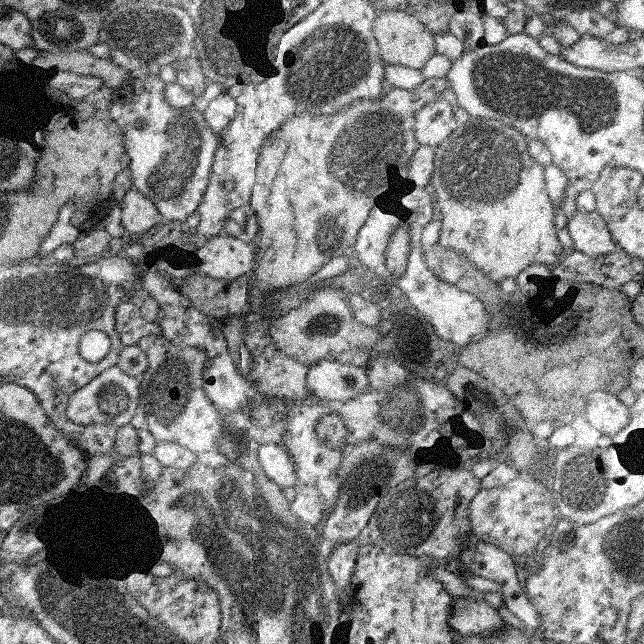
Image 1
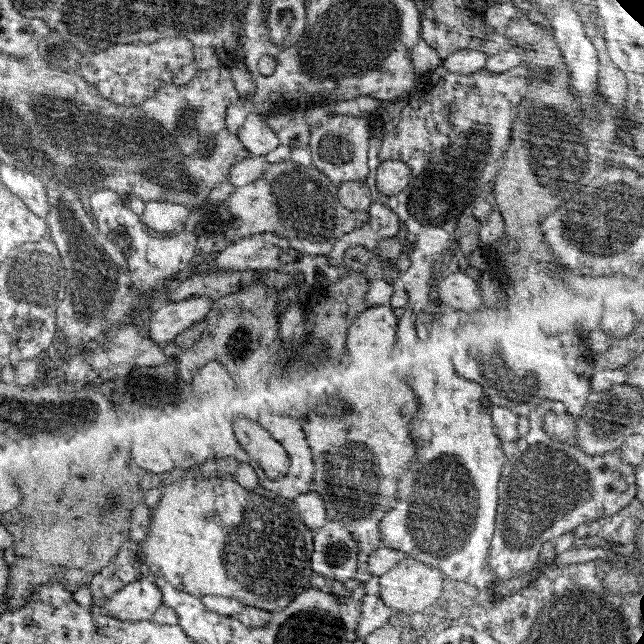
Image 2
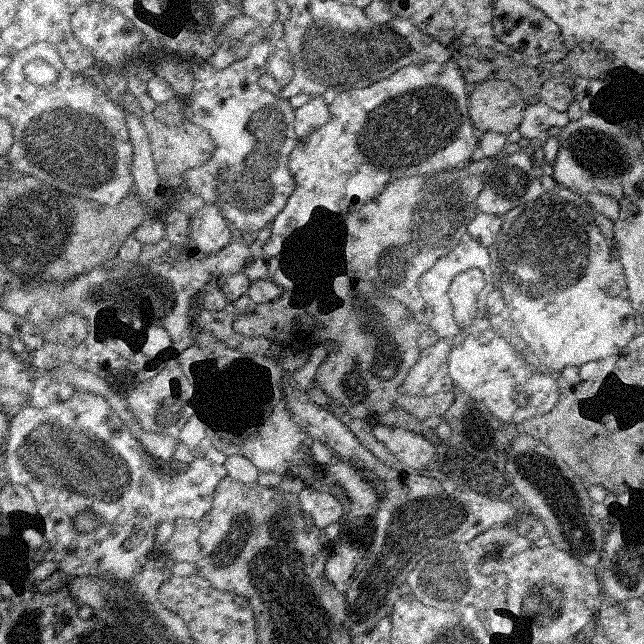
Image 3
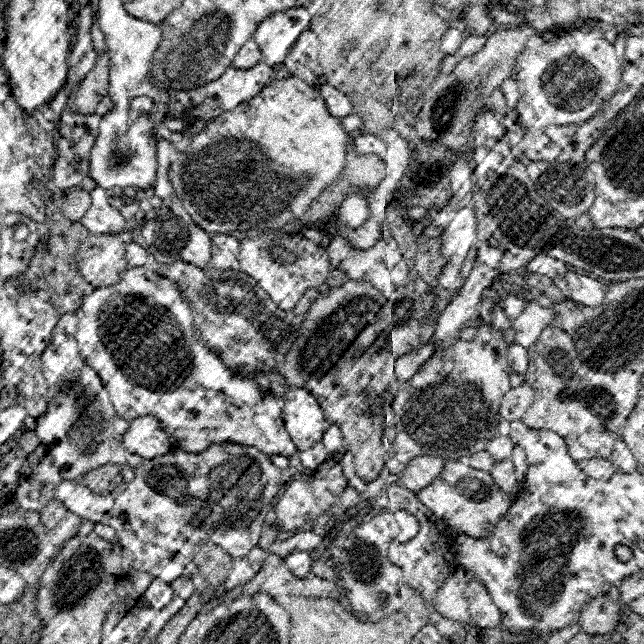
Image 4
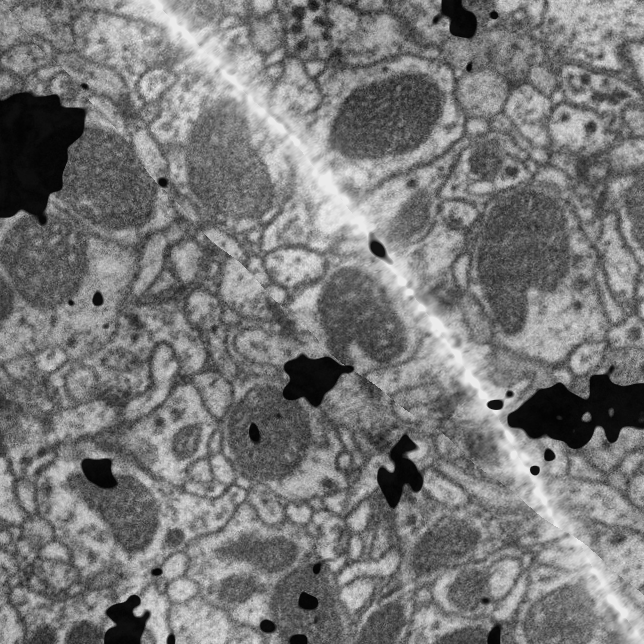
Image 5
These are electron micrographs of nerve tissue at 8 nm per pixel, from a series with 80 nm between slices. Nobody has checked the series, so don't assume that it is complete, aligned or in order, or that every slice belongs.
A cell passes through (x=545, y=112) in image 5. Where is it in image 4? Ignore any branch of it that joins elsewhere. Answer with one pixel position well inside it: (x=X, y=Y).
(x=101, y=216)

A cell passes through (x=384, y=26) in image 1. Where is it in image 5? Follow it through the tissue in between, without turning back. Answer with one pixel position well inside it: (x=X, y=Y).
(x=483, y=93)

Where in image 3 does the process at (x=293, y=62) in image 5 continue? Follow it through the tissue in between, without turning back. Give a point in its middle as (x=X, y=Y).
(x=315, y=114)

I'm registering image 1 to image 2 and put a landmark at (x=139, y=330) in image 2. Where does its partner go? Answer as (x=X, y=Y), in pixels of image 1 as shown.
(x=377, y=405)

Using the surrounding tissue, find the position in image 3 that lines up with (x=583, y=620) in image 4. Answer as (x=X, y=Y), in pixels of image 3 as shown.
(x=15, y=493)

